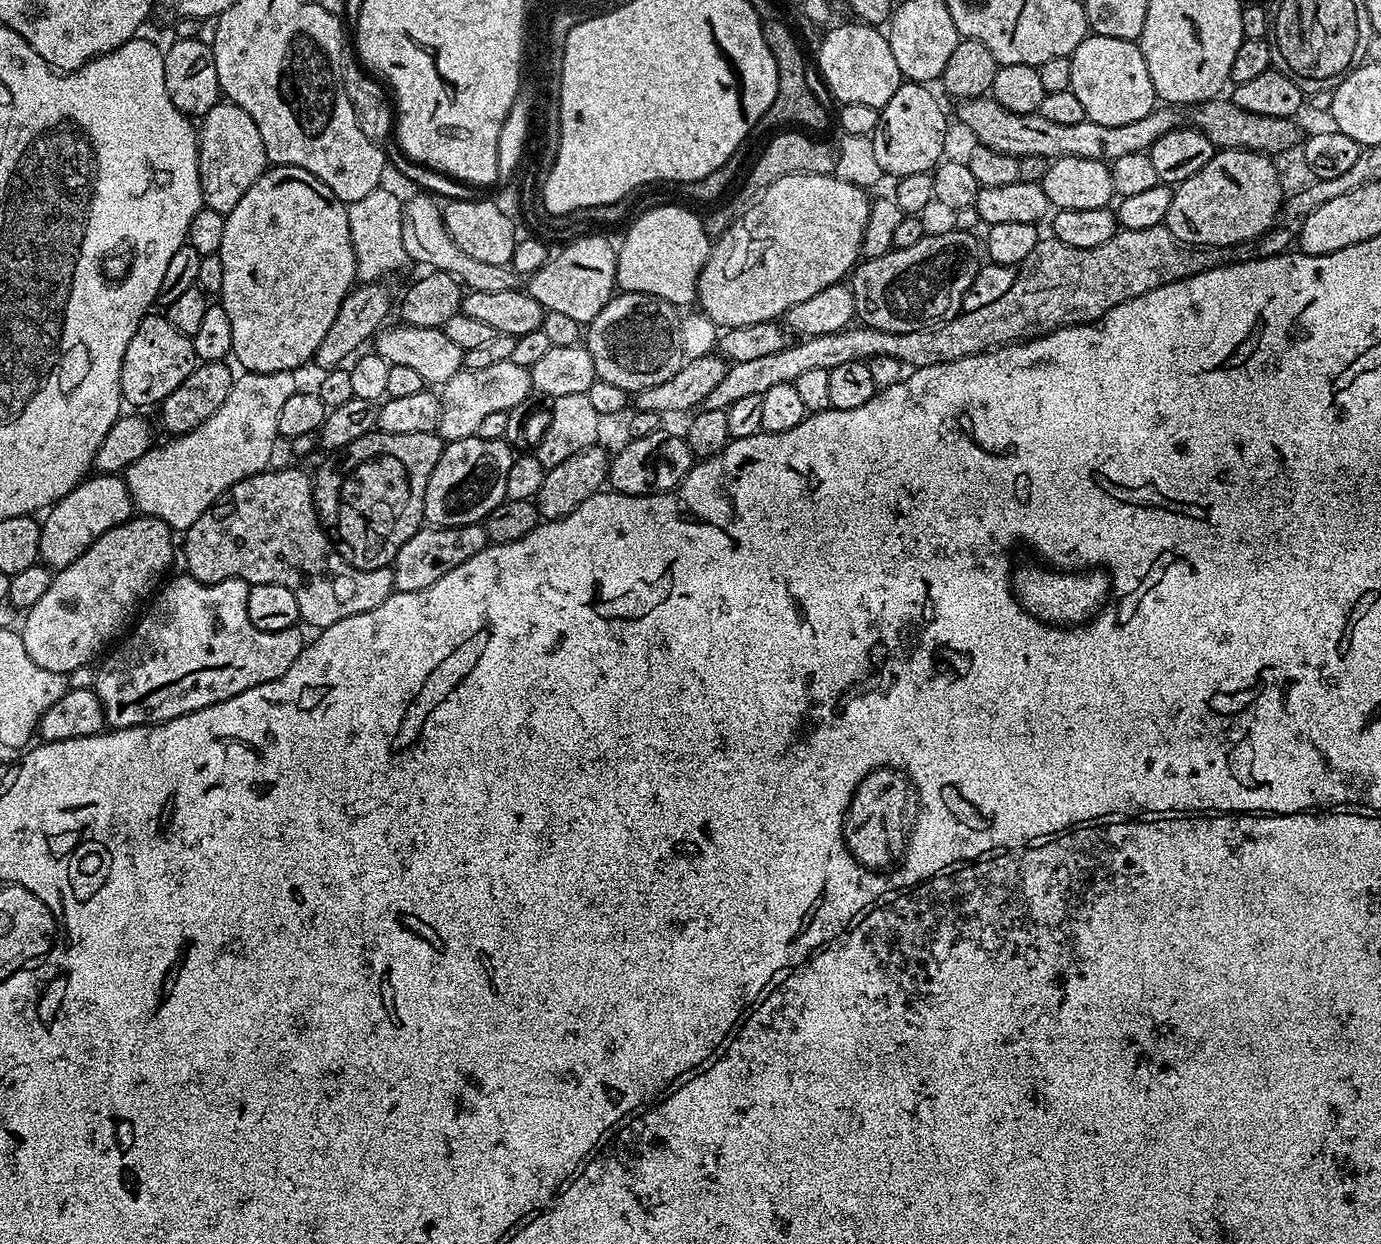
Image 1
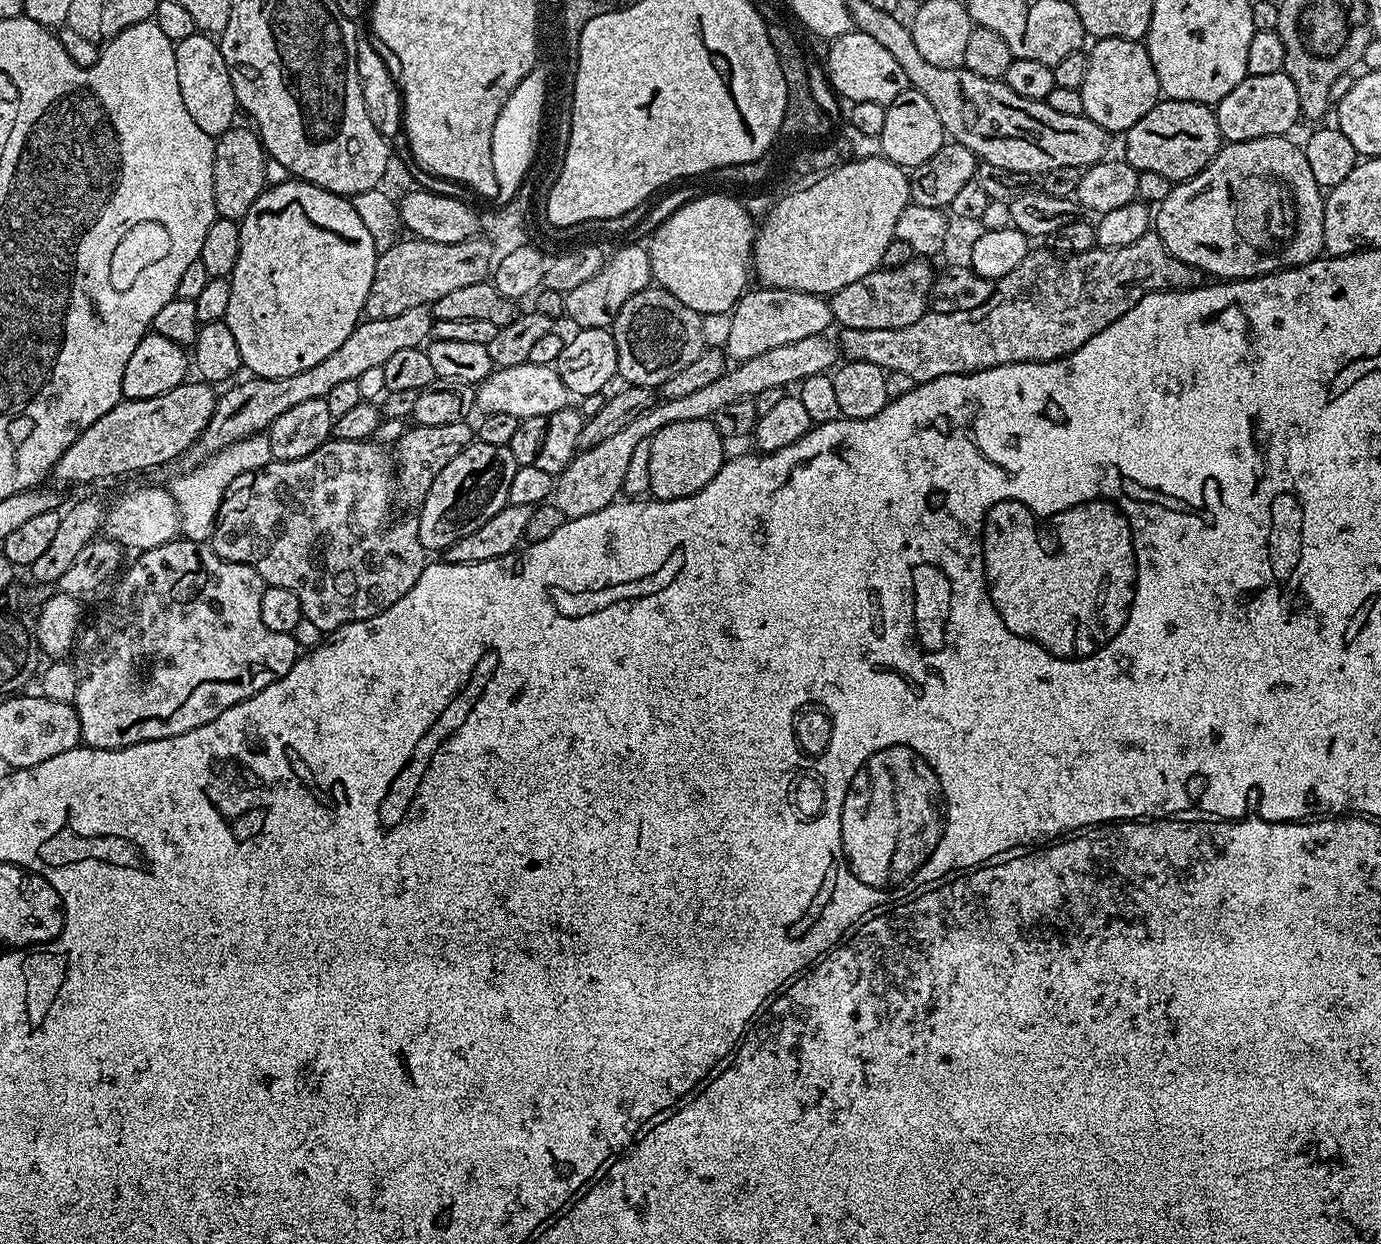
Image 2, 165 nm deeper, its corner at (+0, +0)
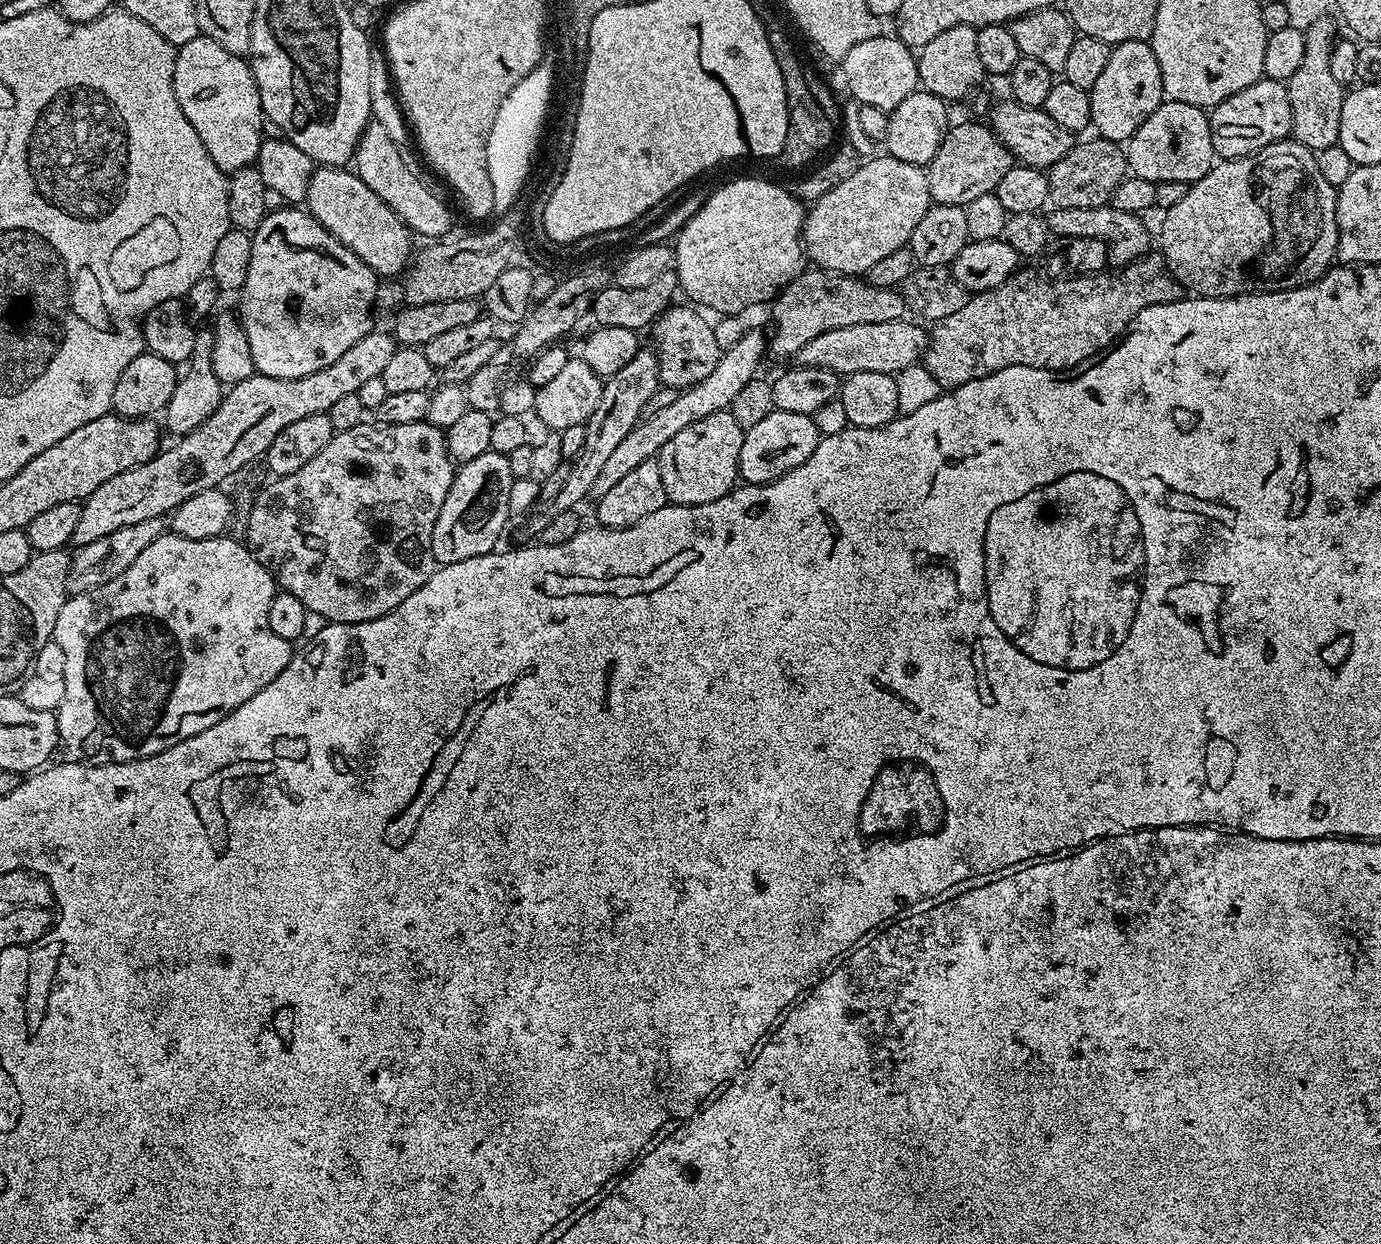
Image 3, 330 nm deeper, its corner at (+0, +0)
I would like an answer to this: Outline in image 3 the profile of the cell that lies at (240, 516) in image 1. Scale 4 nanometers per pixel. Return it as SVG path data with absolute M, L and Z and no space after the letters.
M419 420L406 426L397 424L381 424L365 422L354 426L354 430L335 433L302 470L294 470L294 474L277 476L256 496L252 509L248 512L248 537L246 543L254 558L271 574L272 579L283 591L294 594L302 606L306 606L313 617L321 616L321 621L334 624L357 624L374 618L382 618L394 606L406 602L414 590L418 590L432 576L437 567L432 557L432 531L438 518L438 510L442 510L442 502L446 502L446 494L452 485L454 461L448 454L448 441L445 433L434 425Z

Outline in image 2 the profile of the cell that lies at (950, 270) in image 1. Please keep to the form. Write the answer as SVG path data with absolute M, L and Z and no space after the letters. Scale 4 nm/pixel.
M914 258L906 266L897 268L879 267L875 272L842 286L842 290L833 292L830 297L833 321L840 328L854 330L886 330L901 328L918 322L929 311L934 287L934 271L931 263Z

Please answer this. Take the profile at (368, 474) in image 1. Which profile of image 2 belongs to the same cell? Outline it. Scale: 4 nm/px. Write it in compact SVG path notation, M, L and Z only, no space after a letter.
M464 420L458 422L446 422L446 426L426 426L416 424L409 427L407 432L402 434L400 440L394 445L394 472L398 477L398 488L404 491L404 496L413 506L419 505L424 495L430 490L434 478L442 474L442 469L462 450L467 444L473 443L473 425Z

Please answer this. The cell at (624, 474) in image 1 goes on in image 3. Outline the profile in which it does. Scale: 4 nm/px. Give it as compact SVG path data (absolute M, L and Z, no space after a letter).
M725 410L718 414L710 414L699 422L690 422L686 430L674 434L674 438L670 438L666 446L662 446L658 457L667 503L698 506L702 502L718 502L718 498L722 498L737 487L745 431L744 427L732 417L731 411Z

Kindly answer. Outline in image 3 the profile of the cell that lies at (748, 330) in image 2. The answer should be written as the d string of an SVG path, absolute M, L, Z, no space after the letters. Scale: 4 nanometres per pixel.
M747 329L742 338L734 342L734 346L721 351L717 366L706 378L691 388L677 391L672 405L658 410L658 414L644 416L640 423L634 426L634 430L630 430L630 434L622 438L622 443L612 451L611 457L602 466L602 471L592 487L592 496L596 498L604 496L626 477L630 470L637 469L642 462L659 457L662 446L666 446L666 442L670 442L674 434L686 430L690 422L699 422L710 414L731 409L738 390L742 390L746 382L757 379L759 372L756 371L760 368L760 359L763 358L764 352L766 356L767 344L765 333L763 336L758 330Z

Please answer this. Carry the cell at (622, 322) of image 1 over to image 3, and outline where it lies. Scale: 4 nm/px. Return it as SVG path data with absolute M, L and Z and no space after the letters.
M673 303L650 325L651 343L659 358L660 381L665 387L677 390L691 388L706 378L717 366L722 351L718 346L718 338L714 338L713 321L707 320L703 311L684 304Z

